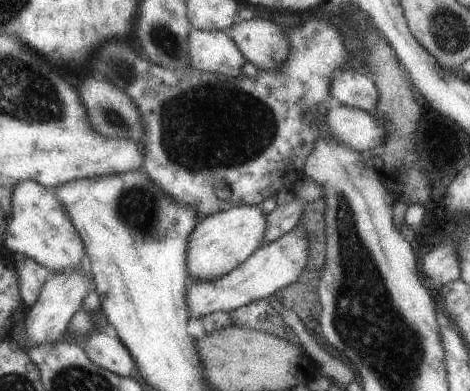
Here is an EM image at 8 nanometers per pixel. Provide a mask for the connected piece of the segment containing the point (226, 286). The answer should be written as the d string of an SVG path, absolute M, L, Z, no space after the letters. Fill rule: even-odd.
M294 226L273 242L261 245L237 268L221 278L212 281L190 280L186 288L186 306L190 316L200 319L215 311L229 313L247 303L265 297L271 298L277 291L289 286L301 276L302 270L307 266L307 256L309 256L309 244L305 232L299 226Z

